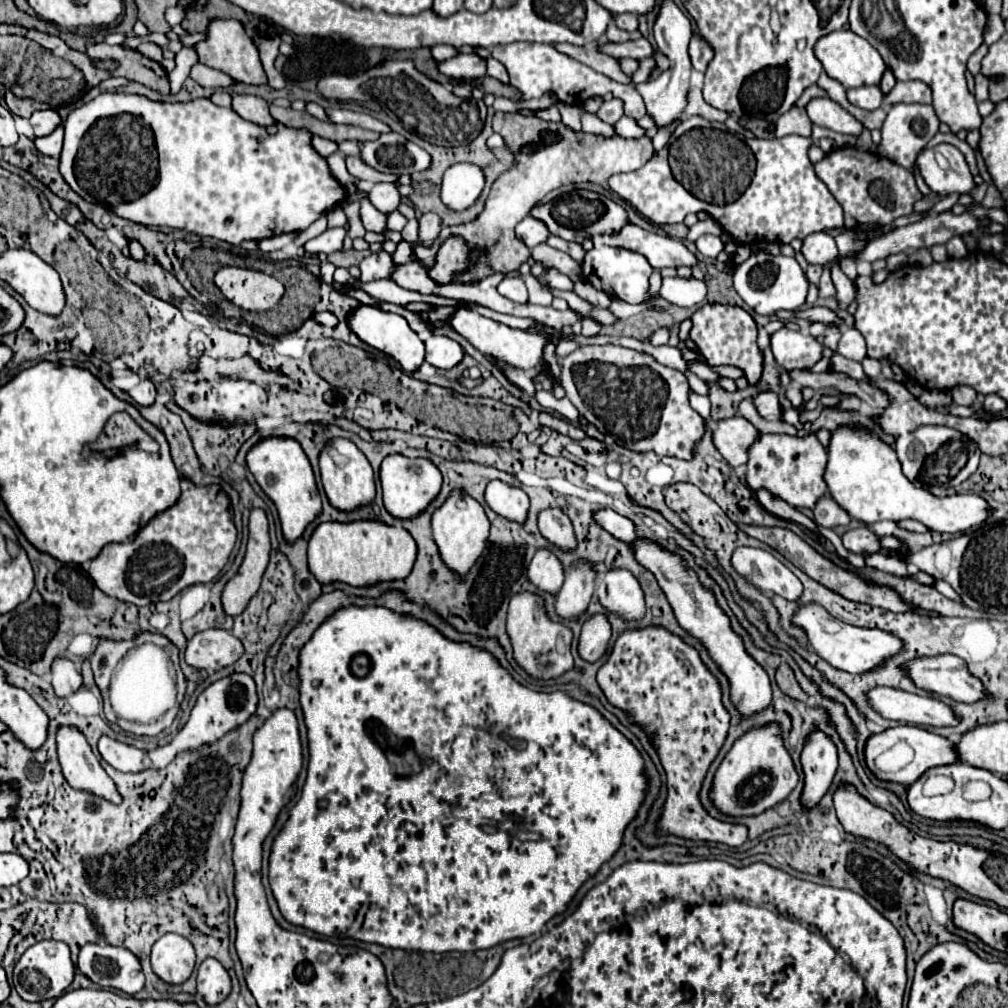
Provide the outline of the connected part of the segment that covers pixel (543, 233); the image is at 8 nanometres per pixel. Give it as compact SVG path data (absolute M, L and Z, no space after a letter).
M527 216L527 218L523 218L523 220L517 224L515 236L517 236L521 242L525 242L527 248L533 248L533 246L537 246L537 244L541 244L541 242L545 242L545 240L549 238L549 230L547 230L547 226L543 226L543 222L539 222L537 218Z

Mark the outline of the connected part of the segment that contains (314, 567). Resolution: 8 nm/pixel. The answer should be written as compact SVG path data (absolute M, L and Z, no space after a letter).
M375 520L349 524L319 524L309 540L309 572L319 584L345 582L353 588L367 588L377 582L403 580L415 564L417 544L403 528L393 528Z

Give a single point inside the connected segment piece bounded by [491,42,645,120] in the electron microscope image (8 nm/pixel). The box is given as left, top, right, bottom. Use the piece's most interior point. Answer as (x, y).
(534, 69)

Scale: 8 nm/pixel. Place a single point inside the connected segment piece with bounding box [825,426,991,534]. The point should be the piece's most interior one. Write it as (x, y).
(864, 476)

